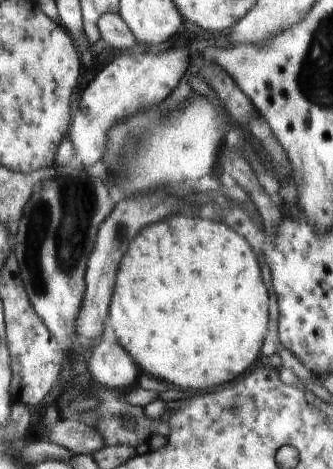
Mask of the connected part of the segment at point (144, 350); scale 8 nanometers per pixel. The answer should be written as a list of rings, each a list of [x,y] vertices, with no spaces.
[[[178,213],[166,217],[162,221],[146,226],[129,242],[129,249],[126,250],[121,258],[120,268],[117,270],[116,287],[112,296],[112,304],[109,306],[107,314],[108,326],[118,339],[118,344],[133,358],[138,367],[154,379],[166,381],[182,388],[191,388],[192,390],[202,390],[208,392],[208,388],[214,386],[222,387],[222,384],[234,382],[236,378],[254,364],[254,360],[260,354],[262,342],[266,334],[266,324],[268,324],[268,290],[266,284],[262,282],[262,272],[256,260],[256,254],[248,246],[248,242],[243,236],[238,236],[234,230],[230,230],[227,224],[217,218],[213,220],[204,220],[198,213],[193,216],[180,215]]]

